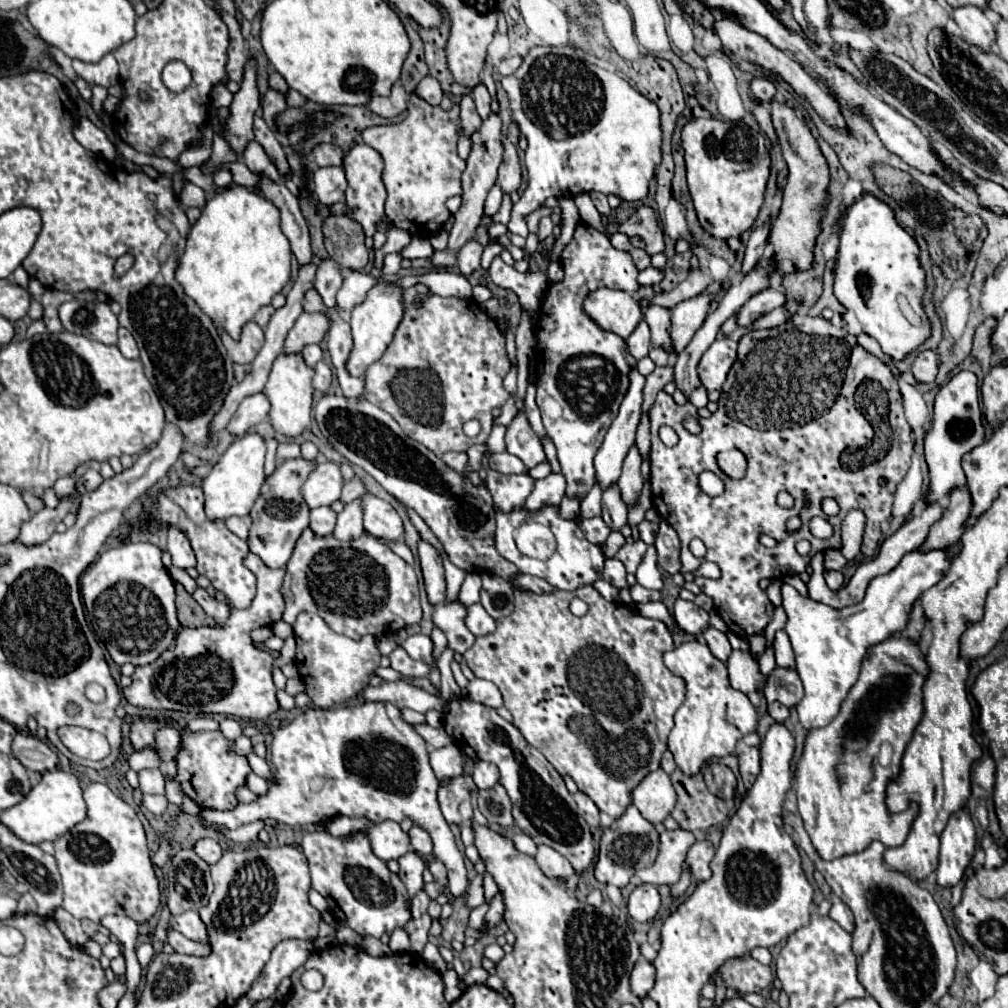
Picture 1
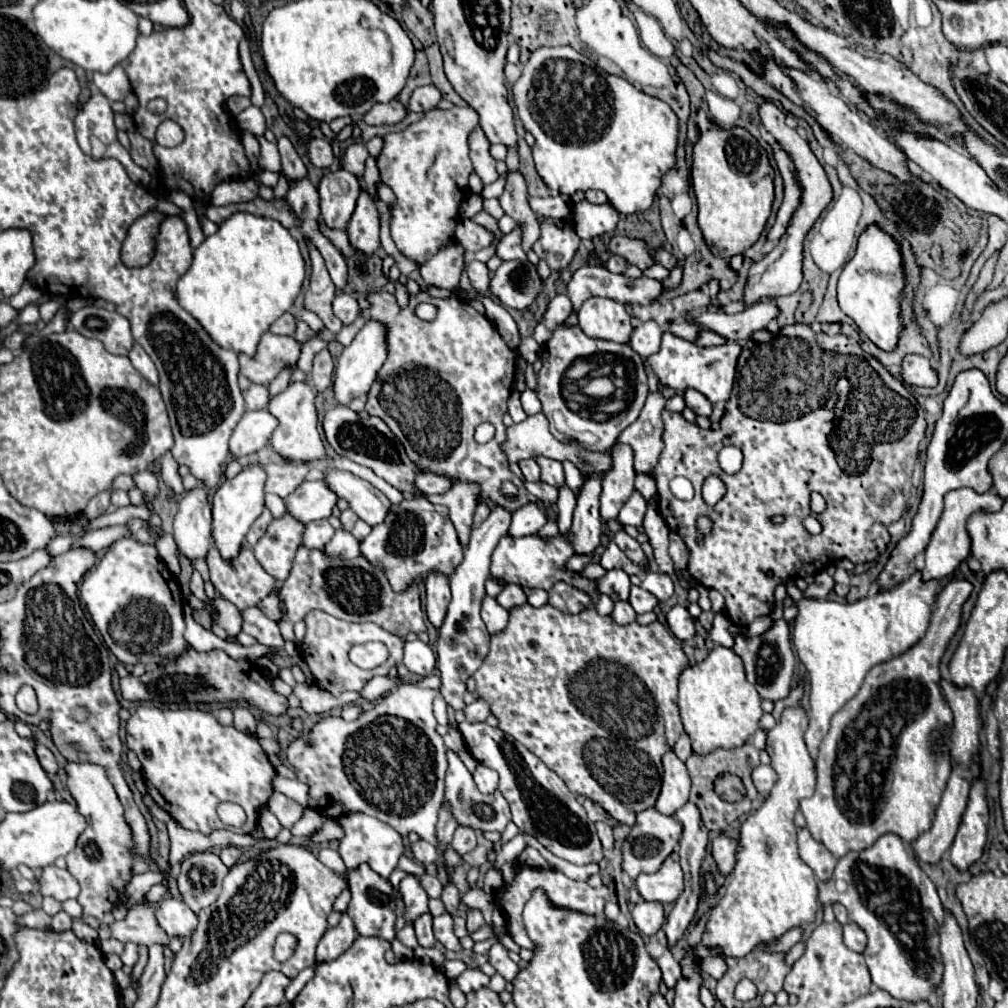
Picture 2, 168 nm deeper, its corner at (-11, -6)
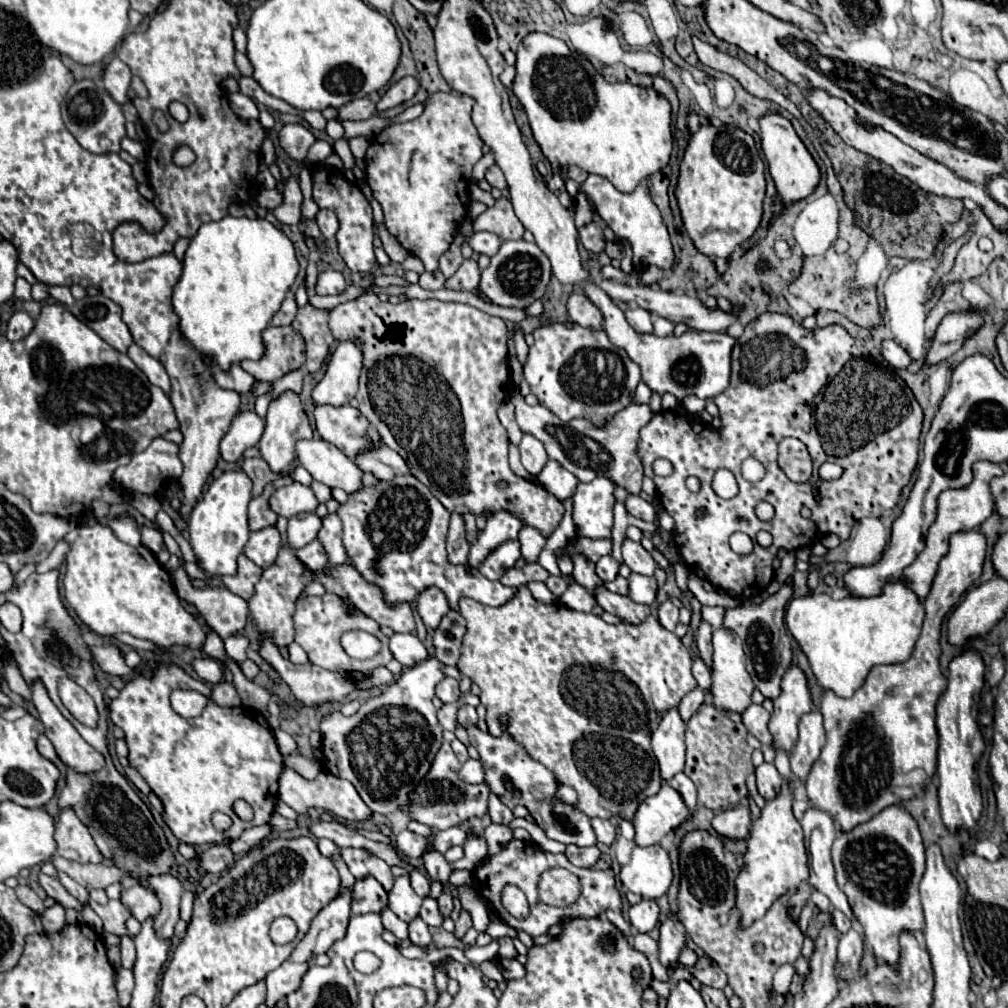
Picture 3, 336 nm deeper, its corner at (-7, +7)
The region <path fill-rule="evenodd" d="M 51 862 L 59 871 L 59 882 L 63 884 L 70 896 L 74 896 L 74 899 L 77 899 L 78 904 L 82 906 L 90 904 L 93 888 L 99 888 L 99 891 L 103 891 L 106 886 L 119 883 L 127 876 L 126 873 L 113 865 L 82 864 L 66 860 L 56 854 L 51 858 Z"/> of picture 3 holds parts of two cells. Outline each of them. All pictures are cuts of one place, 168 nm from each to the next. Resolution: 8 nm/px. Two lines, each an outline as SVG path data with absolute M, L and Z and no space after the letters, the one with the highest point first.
M54 854L51 858L51 862L59 873L66 874L75 882L84 886L87 891L93 892L93 888L99 888L99 891L103 891L106 886L112 885L112 883L119 883L126 873L122 870L118 870L116 867L87 863L82 864L72 860L66 860L62 856Z
M59 873L58 879L63 884L65 890L69 892L70 896L74 896L74 899L77 899L78 904L82 906L90 904L92 892L87 891L84 886L81 886L81 884L75 882L75 880L66 876L66 874Z

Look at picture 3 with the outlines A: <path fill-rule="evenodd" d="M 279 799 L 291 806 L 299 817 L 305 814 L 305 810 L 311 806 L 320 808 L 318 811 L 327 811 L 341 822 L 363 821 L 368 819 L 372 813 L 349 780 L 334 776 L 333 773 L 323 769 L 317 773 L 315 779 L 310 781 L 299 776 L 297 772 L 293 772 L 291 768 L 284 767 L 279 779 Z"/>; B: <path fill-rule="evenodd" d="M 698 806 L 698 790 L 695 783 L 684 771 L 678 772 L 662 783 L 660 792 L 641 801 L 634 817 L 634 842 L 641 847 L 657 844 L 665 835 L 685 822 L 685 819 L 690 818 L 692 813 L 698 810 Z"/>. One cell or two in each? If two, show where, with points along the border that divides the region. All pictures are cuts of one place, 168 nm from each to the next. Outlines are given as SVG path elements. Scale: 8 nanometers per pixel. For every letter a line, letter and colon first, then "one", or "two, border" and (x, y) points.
A: one
B: two, border (665, 783), (671, 785), (680, 794), (692, 812)

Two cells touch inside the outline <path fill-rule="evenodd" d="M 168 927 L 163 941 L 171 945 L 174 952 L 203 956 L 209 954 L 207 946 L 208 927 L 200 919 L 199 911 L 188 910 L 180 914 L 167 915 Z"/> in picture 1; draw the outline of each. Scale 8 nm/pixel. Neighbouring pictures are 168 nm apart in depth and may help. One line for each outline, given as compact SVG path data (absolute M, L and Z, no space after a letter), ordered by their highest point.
M188 910L180 914L167 915L168 927L182 933L184 937L192 941L206 943L208 927L200 919L199 911Z
M166 927L166 937L163 938L163 941L167 945L171 945L174 949L174 952L178 952L180 954L187 954L187 955L196 955L196 956L203 956L209 954L209 946L206 943L192 941L187 939L170 927Z

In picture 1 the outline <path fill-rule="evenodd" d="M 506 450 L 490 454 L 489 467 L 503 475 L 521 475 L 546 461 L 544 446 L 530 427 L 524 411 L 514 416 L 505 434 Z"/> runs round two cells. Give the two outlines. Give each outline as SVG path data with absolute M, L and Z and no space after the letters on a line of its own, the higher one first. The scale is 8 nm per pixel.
M524 411L516 414L507 426L505 445L506 451L521 459L527 469L537 467L539 463L547 460L544 446L531 429Z
M504 450L501 453L490 454L487 458L489 467L492 467L494 471L499 471L503 475L521 475L529 472L526 465L522 463L521 459L518 459L516 455L508 453Z

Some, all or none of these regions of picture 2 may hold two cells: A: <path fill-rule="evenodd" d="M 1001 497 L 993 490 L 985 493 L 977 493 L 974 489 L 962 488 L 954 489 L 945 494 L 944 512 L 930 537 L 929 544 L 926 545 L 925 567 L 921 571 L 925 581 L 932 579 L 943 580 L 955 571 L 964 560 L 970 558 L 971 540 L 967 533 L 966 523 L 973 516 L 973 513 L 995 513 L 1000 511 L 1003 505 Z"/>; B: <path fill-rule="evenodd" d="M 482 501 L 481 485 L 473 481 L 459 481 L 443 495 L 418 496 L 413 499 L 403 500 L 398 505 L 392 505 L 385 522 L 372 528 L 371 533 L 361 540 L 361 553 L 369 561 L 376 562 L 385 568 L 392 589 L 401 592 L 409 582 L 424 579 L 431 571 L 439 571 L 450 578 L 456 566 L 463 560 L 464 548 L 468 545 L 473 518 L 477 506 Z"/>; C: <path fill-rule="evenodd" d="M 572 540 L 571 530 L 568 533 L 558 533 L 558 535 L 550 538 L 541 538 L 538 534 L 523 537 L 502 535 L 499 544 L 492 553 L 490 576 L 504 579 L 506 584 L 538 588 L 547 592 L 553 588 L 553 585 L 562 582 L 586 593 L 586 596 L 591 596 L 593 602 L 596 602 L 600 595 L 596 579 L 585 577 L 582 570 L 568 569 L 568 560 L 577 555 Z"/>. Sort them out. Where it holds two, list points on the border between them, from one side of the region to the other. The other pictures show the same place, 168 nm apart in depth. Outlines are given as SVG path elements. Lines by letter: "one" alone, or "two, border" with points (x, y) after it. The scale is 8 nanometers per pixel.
A: one
B: two, border (426, 497), (448, 509), (448, 517), (456, 530), (458, 541), (464, 547)
C: one

